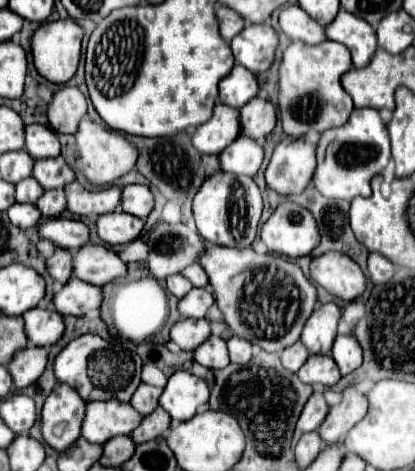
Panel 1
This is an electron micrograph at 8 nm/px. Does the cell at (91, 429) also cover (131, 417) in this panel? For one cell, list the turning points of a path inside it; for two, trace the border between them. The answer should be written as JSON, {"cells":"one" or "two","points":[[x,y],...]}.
{"cells":"one","points":[[113,428]]}

